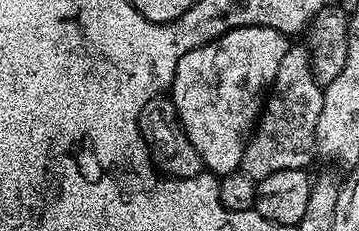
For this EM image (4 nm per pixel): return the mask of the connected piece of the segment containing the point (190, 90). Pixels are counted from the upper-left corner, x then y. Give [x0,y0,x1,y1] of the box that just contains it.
[170,25,286,181]

